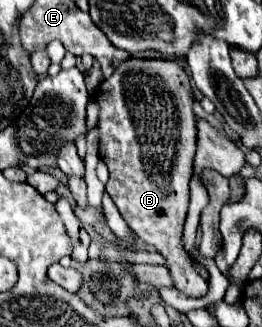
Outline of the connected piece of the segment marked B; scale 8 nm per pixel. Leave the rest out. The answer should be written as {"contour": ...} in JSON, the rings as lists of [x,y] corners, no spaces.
{"contour":[[[128,58],[114,74],[96,88],[94,100],[100,106],[98,132],[100,132],[100,158],[110,170],[106,192],[112,196],[126,224],[150,246],[154,246],[164,258],[172,274],[174,288],[186,296],[200,298],[208,292],[206,280],[196,272],[192,256],[182,246],[182,228],[188,212],[188,182],[192,178],[192,162],[198,140],[198,118],[192,110],[194,92],[190,78],[176,60],[162,58]]]}

